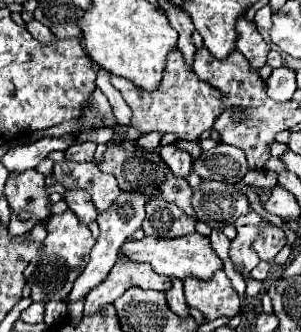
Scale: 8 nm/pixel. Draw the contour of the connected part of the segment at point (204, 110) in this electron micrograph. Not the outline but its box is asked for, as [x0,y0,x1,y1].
[110,49,222,141]

